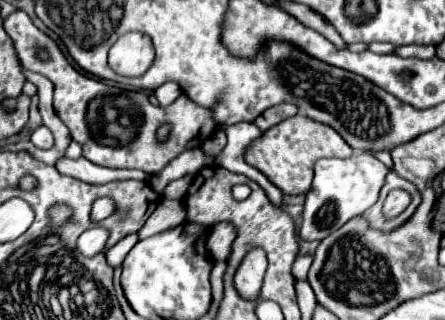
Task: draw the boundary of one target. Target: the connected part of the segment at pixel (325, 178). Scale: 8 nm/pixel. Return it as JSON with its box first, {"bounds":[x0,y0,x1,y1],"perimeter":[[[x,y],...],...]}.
{"bounds":[300,153,388,241],"perimeter":[[[354,153],[348,159],[320,159],[314,169],[312,189],[306,195],[304,211],[302,211],[302,225],[300,225],[300,239],[302,241],[322,241],[352,217],[362,215],[370,205],[376,203],[378,193],[384,185],[384,177],[388,167],[370,153]]]}

